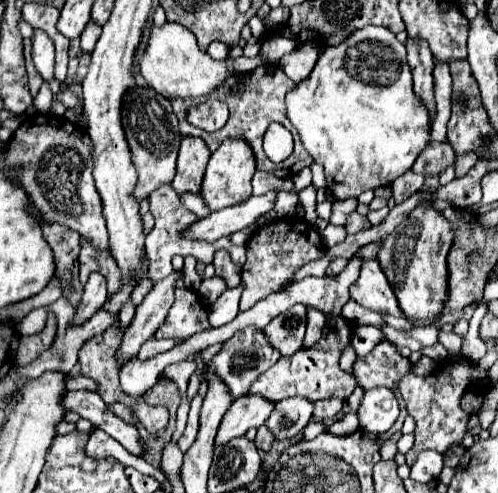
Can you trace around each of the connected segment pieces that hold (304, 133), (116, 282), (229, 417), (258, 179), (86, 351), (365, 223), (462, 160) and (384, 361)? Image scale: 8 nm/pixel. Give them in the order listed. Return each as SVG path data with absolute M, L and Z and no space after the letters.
M366 26L348 36L342 44L326 48L312 74L288 92L286 110L314 162L324 166L328 190L332 198L338 200L360 196L370 188L388 186L398 176L408 172L416 162L416 156L430 144L430 112L414 94L406 48L390 30L382 26Z
M80 236L79 280L84 285L92 272L102 272L108 278L108 292L114 294L122 284L122 274L118 272L118 266L114 264L114 258L110 256L110 250L100 250L92 246L92 242L84 236Z
M246 394L230 406L230 410L224 414L220 422L220 430L216 434L216 446L226 444L234 436L246 434L248 428L260 428L264 420L274 410L274 402L258 396L258 394Z
M256 172L254 178L252 178L252 188L254 188L254 194L256 196L262 196L264 192L268 192L270 188L272 190L292 190L292 180L282 180L282 178L276 178L274 174L270 172Z
M108 328L100 336L90 338L78 354L82 374L96 380L98 394L102 396L102 400L106 400L106 404L130 400L130 396L122 396L122 392L118 392L120 368L116 366L114 354L118 350L118 344L122 342L120 338L122 334L118 332L118 328Z
M354 212L354 214L350 214L350 218L348 218L346 230L348 230L348 234L356 234L356 232L366 230L366 228L370 228L370 226L372 226L372 224L370 224L368 218L364 218L364 216L360 216L358 212Z
M464 154L464 156L458 156L456 158L456 178L462 178L462 176L466 176L468 174L468 170L476 164L476 160L478 160L478 156L474 156L474 154Z
M388 340L380 342L366 358L358 358L354 364L354 378L358 386L370 388L390 388L396 390L400 380L412 372L412 362L404 358L394 344Z

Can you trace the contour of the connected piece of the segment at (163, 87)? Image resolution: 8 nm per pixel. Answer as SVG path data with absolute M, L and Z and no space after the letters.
M168 22L162 28L152 26L150 42L144 52L144 58L140 60L140 72L148 86L152 86L158 94L172 98L202 98L210 96L220 84L224 84L226 78L236 74L252 72L254 68L264 66L264 58L260 55L254 58L228 58L228 60L212 60L206 52L202 52L196 44L196 36L186 30L182 24Z

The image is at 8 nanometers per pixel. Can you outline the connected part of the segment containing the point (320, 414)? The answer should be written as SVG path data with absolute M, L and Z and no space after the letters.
M330 398L322 400L322 402L316 402L314 404L314 418L318 420L328 420L328 418L334 418L343 407L343 401L338 398Z

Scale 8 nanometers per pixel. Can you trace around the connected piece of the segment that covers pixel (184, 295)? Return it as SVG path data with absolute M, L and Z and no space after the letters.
M176 288L176 300L168 312L166 322L156 330L156 336L188 340L196 332L210 330L208 306L190 288Z

